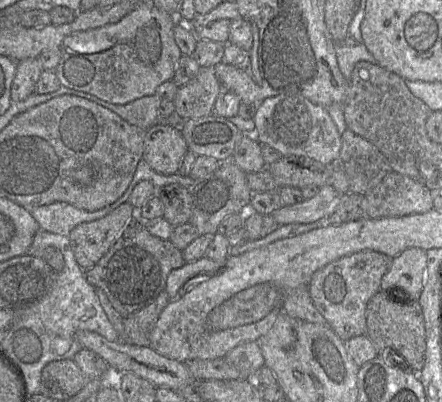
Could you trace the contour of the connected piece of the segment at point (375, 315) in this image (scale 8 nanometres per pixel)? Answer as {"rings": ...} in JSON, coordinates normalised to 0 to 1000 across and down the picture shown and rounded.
{"rings":[[[855,724],[828,761],[830,836],[846,853],[867,898],[887,913],[925,915],[939,930],[955,920],[964,868],[959,789],[946,746],[919,756],[885,749],[873,724]]]}

